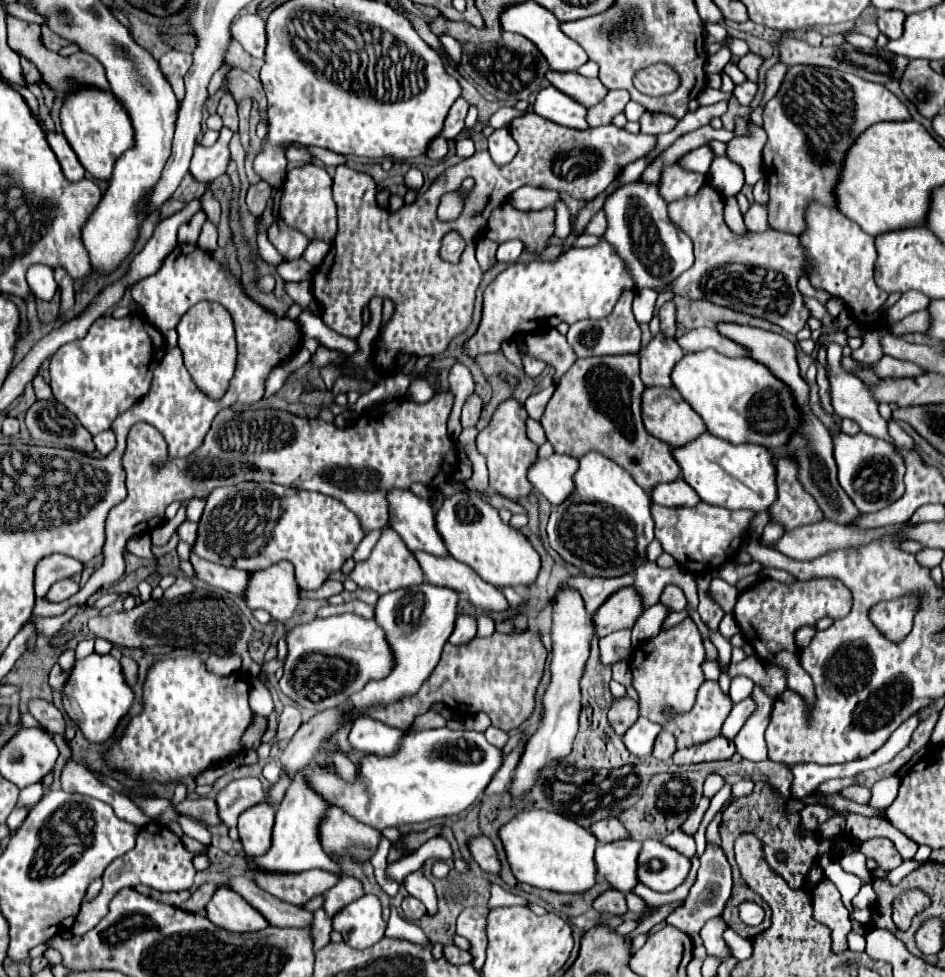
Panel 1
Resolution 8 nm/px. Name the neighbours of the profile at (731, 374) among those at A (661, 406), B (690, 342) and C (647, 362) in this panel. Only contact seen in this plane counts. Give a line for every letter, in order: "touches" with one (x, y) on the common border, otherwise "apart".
A: touches (691, 406)
B: touches (718, 352)
C: touches (674, 367)

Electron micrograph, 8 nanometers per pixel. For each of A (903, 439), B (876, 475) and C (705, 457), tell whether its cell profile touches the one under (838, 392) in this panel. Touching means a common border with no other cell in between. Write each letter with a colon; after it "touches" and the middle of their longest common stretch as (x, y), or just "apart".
A: touches (888, 433)
B: touches (874, 437)
C: apart

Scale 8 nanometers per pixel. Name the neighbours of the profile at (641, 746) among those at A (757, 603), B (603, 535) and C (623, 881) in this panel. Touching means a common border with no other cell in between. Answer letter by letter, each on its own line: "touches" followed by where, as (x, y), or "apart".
A: apart
B: apart
C: apart

